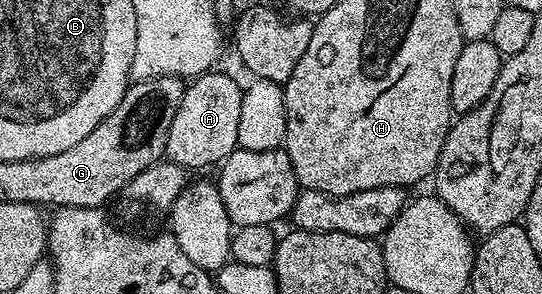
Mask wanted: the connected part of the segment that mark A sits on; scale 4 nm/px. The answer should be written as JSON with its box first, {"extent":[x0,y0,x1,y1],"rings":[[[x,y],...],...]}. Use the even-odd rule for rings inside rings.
{"extent":[164,73,243,172],"rings":[[[217,73],[198,74],[186,85],[183,100],[179,100],[179,108],[175,111],[175,120],[171,120],[171,132],[167,132],[164,157],[189,172],[201,170],[204,166],[216,167],[232,150],[238,149],[243,86],[231,75]]]}

